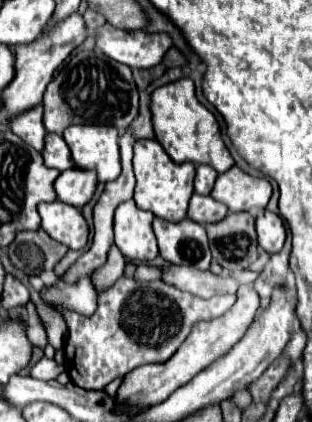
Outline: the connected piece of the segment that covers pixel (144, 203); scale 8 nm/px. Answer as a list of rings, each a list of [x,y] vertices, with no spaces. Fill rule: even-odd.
[[[141,139],[135,143],[135,157],[133,157],[133,171],[135,171],[135,203],[143,211],[151,211],[155,217],[165,221],[177,223],[185,219],[187,205],[193,195],[193,179],[195,179],[195,165],[193,163],[173,163],[165,149],[155,139]]]

